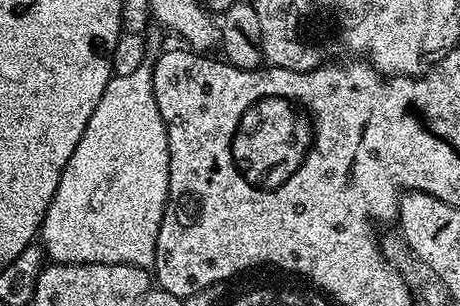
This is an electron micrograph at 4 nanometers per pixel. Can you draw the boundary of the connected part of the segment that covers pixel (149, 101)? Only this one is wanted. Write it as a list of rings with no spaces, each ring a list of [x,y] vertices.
[[[147,64],[133,70],[129,76],[114,74],[104,88],[104,96],[100,96],[100,104],[96,104],[96,112],[92,112],[92,120],[88,120],[88,128],[84,128],[84,136],[80,136],[80,144],[76,144],[76,152],[72,152],[72,160],[64,168],[60,176],[60,184],[54,193],[52,204],[42,221],[40,244],[49,261],[54,264],[128,264],[129,266],[153,267],[156,256],[156,244],[162,217],[166,211],[166,201],[170,198],[170,149],[168,148],[168,132],[164,120],[160,116],[160,108],[156,108],[154,95],[154,67]]]

